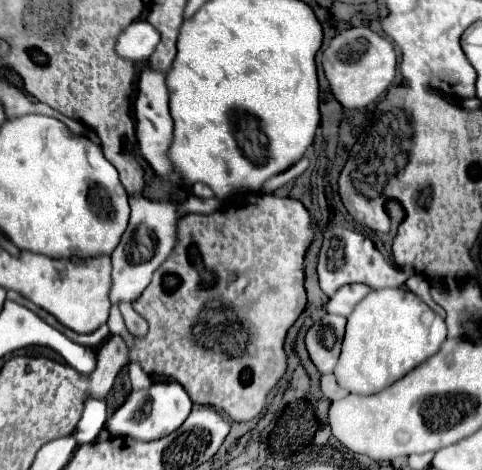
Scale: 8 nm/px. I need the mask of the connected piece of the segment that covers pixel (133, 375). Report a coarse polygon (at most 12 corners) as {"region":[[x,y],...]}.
{"region":[[139,363],[128,371],[133,391],[149,388],[153,381]]}

